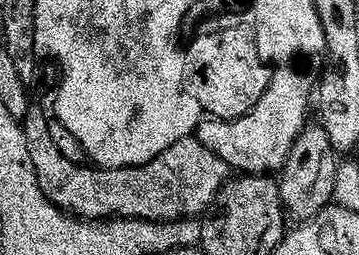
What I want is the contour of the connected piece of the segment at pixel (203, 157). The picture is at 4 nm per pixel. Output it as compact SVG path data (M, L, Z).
M31 108L26 114L22 131L28 140L28 156L32 156L32 168L36 172L36 180L44 192L46 199L59 210L79 220L117 220L119 218L139 218L145 222L181 222L194 220L205 215L217 203L218 194L226 187L232 177L230 165L216 152L208 152L197 137L191 136L172 144L156 160L143 166L129 166L119 170L103 170L90 164L79 164L67 160L56 148L50 131L51 119L38 108Z

